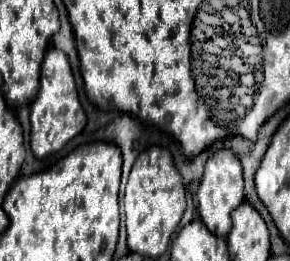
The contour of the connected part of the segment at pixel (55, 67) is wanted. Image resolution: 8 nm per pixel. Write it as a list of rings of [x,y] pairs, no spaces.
[[[51,48],[45,54],[41,66],[41,88],[37,98],[30,104],[30,146],[37,158],[45,158],[61,150],[73,136],[77,136],[85,126],[85,112],[75,90],[75,80],[71,74],[69,60],[63,52]]]

